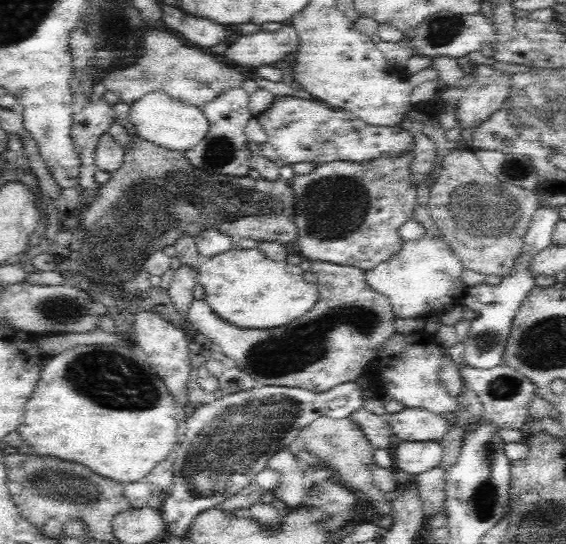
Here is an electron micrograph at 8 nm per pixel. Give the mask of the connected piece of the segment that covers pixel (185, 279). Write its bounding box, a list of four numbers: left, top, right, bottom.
[167,265,198,320]

